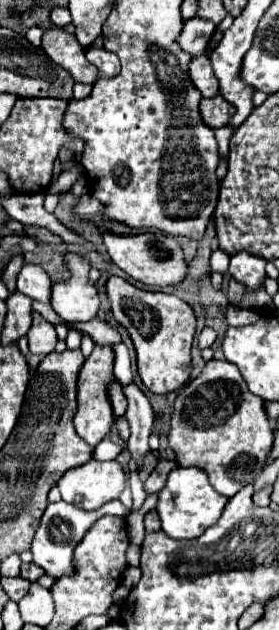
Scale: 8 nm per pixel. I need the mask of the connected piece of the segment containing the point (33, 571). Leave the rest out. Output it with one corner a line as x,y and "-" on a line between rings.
34,562
22,564
22,568
20,568
20,576
22,576
22,578
28,578
30,582
38,580
42,574
44,574
44,570
40,570
40,566
36,566

